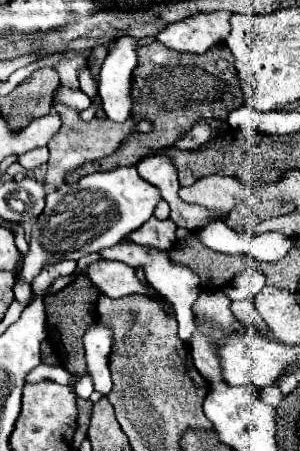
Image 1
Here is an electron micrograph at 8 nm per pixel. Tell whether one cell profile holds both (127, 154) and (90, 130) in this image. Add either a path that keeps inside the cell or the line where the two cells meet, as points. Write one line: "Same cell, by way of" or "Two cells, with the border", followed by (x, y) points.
Two cells, with the border (77, 169), (89, 162), (99, 161), (105, 156), (115, 153), (120, 149), (122, 143), (133, 134), (149, 133), (153, 129), (152, 123)

